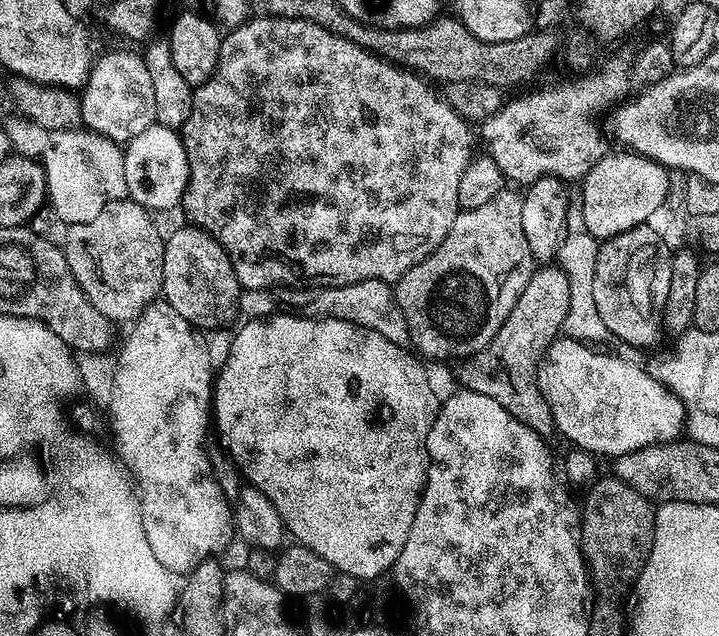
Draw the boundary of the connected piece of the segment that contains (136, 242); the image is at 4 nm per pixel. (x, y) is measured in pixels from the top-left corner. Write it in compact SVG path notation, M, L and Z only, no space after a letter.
M130 199L110 201L105 204L95 219L81 224L67 225L62 247L64 257L78 282L78 286L107 320L135 321L143 308L161 295L162 256L165 237L155 224L153 213Z

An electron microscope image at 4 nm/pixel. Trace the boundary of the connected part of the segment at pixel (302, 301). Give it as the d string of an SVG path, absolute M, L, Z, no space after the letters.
M359 280L353 284L332 284L316 286L313 292L304 293L302 289L292 286L287 289L284 300L292 308L301 308L308 318L325 320L349 320L361 324L363 328L382 334L382 338L390 338L390 342L407 345L408 323L396 301L396 293L391 283L382 280Z

